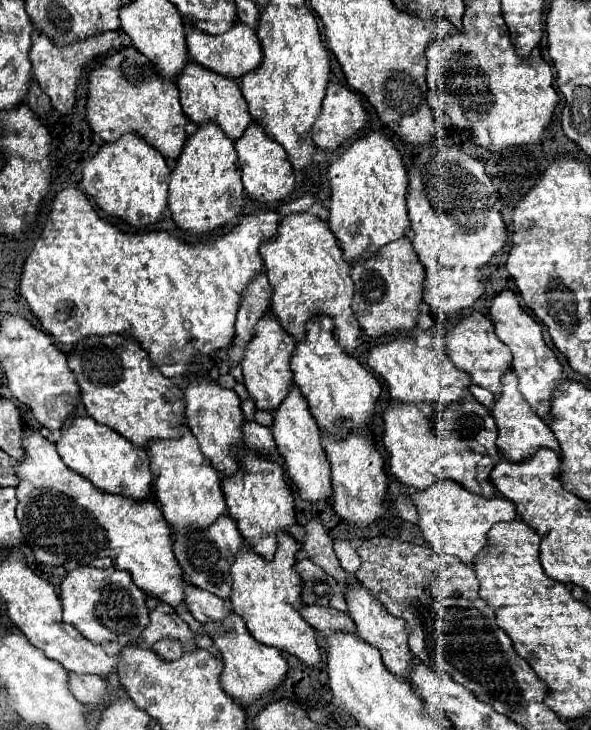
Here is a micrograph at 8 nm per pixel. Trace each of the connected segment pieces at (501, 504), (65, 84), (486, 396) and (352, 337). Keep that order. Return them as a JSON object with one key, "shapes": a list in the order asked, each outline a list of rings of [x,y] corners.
{"shapes":[[[[437,480],[429,488],[413,492],[409,498],[417,508],[417,526],[433,550],[441,554],[453,554],[465,564],[473,564],[475,556],[487,544],[487,532],[495,522],[517,518],[515,504],[511,500],[503,496],[485,498],[473,494],[453,480]]],[[[37,28],[31,34],[31,50],[29,50],[29,60],[33,64],[33,76],[39,82],[41,90],[51,98],[51,104],[55,110],[69,114],[73,104],[75,104],[75,92],[77,92],[77,84],[83,76],[83,70],[89,62],[93,62],[95,58],[115,50],[115,48],[123,48],[129,46],[131,40],[125,32],[121,30],[113,30],[113,32],[99,32],[93,36],[87,36],[83,40],[77,40],[73,44],[57,44],[53,42],[49,36],[43,36]]],[[[475,384],[469,386],[469,392],[471,392],[481,404],[485,404],[487,408],[491,408],[491,404],[493,404],[493,394],[491,394],[491,392],[487,392],[487,390],[483,390],[483,388],[475,386]]],[[[287,214],[277,226],[273,238],[261,242],[261,258],[269,284],[273,288],[271,310],[279,318],[281,326],[301,340],[305,334],[305,322],[317,314],[329,314],[335,318],[335,336],[339,344],[353,354],[359,346],[359,324],[351,312],[353,282],[349,278],[349,262],[343,258],[343,250],[337,244],[337,238],[329,230],[327,220],[321,220],[313,214]]]]}

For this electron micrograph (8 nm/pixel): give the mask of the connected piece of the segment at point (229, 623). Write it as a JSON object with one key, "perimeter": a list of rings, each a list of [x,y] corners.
{"perimeter":[[[229,612],[219,622],[205,622],[203,630],[213,638],[213,646],[221,652],[221,658],[223,658],[221,686],[229,696],[237,698],[239,704],[249,704],[281,684],[287,672],[287,660],[279,654],[277,648],[257,642],[245,628],[245,622],[241,620],[241,616],[237,616],[235,612]]]}

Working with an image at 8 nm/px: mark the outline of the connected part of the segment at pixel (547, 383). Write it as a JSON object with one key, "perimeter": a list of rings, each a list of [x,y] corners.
{"perimeter":[[[501,290],[491,296],[489,318],[495,326],[495,334],[499,336],[499,340],[507,344],[513,354],[513,370],[519,376],[519,392],[531,404],[531,408],[537,414],[541,414],[543,420],[547,420],[549,418],[549,396],[553,388],[563,380],[563,366],[559,364],[557,356],[543,340],[543,326],[521,308],[517,294],[511,290]]]}

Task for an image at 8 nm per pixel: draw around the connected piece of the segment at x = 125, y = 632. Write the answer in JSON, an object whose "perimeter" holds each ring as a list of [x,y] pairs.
{"perimeter":[[[77,566],[75,570],[67,572],[61,586],[61,604],[63,604],[63,620],[73,624],[83,636],[87,636],[89,640],[93,642],[111,642],[111,640],[117,640],[121,646],[125,644],[133,644],[133,640],[139,642],[141,638],[141,632],[147,624],[147,614],[149,614],[149,608],[145,604],[145,592],[141,588],[137,588],[131,580],[131,574],[125,572],[125,570],[117,570],[117,568],[107,568],[107,570],[101,570],[101,568],[93,568],[93,566]]]}

